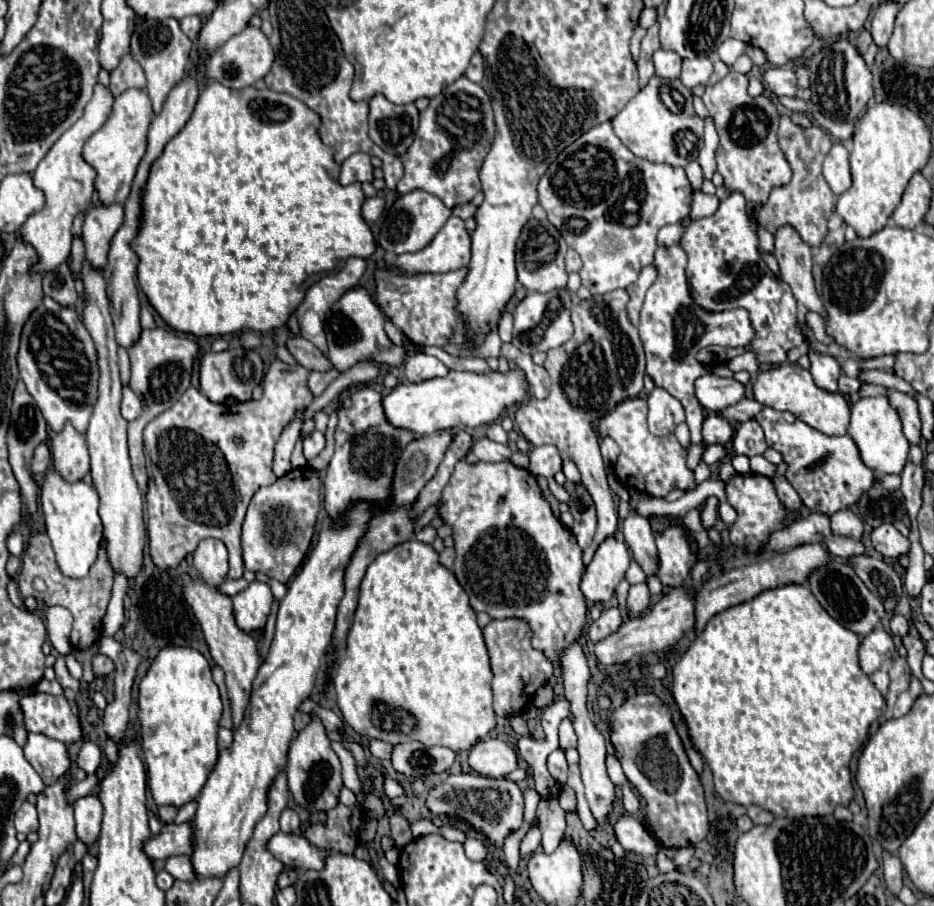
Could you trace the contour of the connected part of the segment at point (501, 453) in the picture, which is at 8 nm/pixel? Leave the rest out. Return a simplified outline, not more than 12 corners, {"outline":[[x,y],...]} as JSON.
{"outline":[[479,439],[471,451],[479,461],[497,463],[511,457],[507,445]]}

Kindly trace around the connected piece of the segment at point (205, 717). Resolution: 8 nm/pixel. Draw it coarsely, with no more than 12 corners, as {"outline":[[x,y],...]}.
{"outline":[[167,647],[139,685],[157,805],[199,797],[217,751],[207,659]]}

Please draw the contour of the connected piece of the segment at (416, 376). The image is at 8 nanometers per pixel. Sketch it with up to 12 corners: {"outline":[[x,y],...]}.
{"outline":[[415,353],[405,363],[409,383],[447,375],[437,357]]}

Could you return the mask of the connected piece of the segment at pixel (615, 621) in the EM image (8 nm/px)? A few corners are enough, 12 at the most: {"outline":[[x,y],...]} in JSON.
{"outline":[[605,609],[591,623],[589,639],[605,639],[621,627],[619,609]]}

